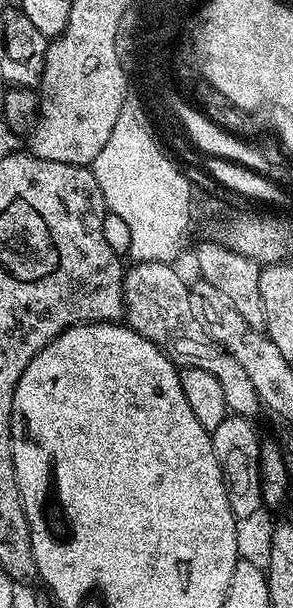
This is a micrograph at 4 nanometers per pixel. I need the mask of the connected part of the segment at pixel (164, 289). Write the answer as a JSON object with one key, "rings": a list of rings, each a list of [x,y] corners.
{"rings":[[[135,262],[131,267],[131,271],[129,268],[122,277],[122,292],[126,302],[124,315],[129,326],[166,352],[179,368],[195,367],[212,373],[212,377],[216,377],[216,381],[220,381],[220,386],[224,388],[227,408],[235,415],[253,420],[254,414],[260,410],[256,388],[243,366],[209,336],[208,329],[194,310],[190,299],[191,288],[187,281],[185,283],[178,276],[177,266],[169,263]]]}

